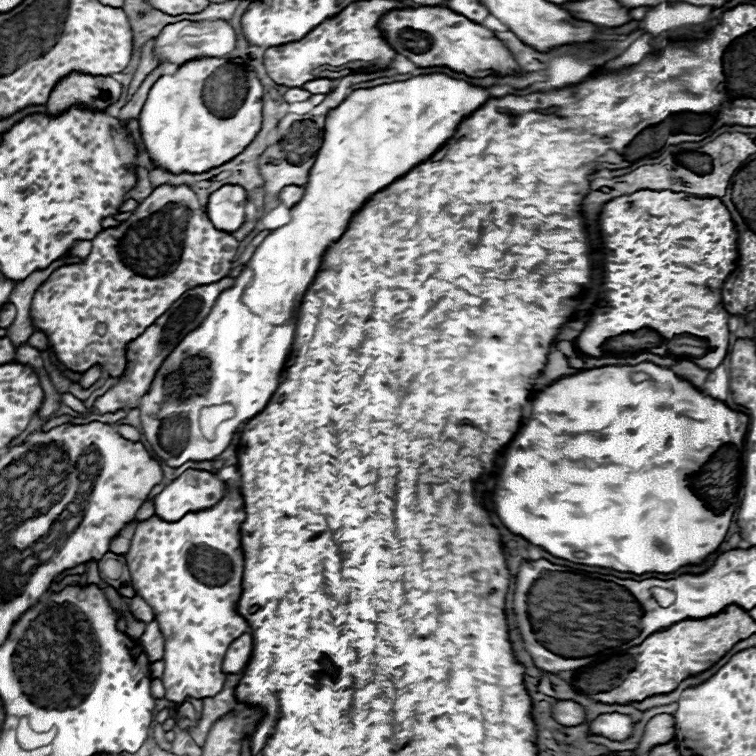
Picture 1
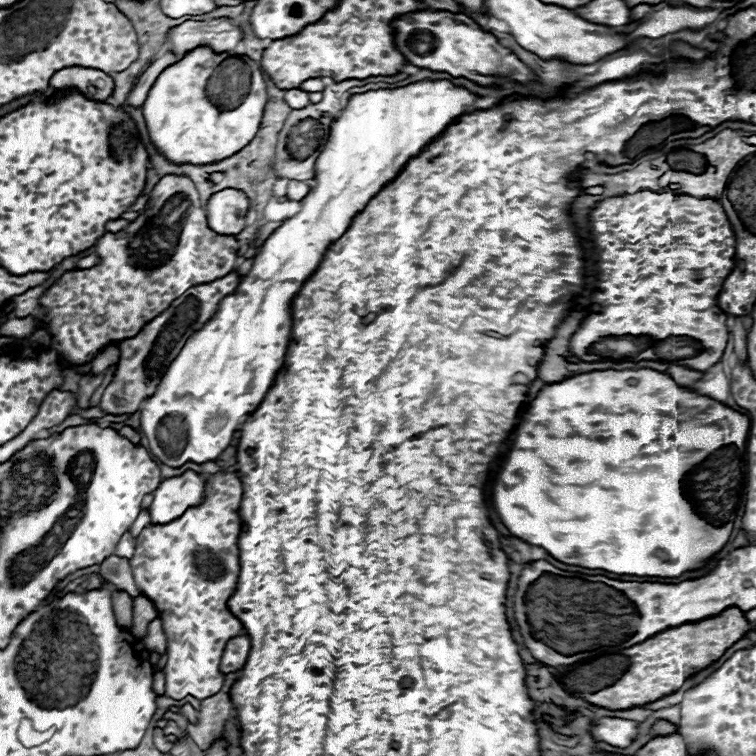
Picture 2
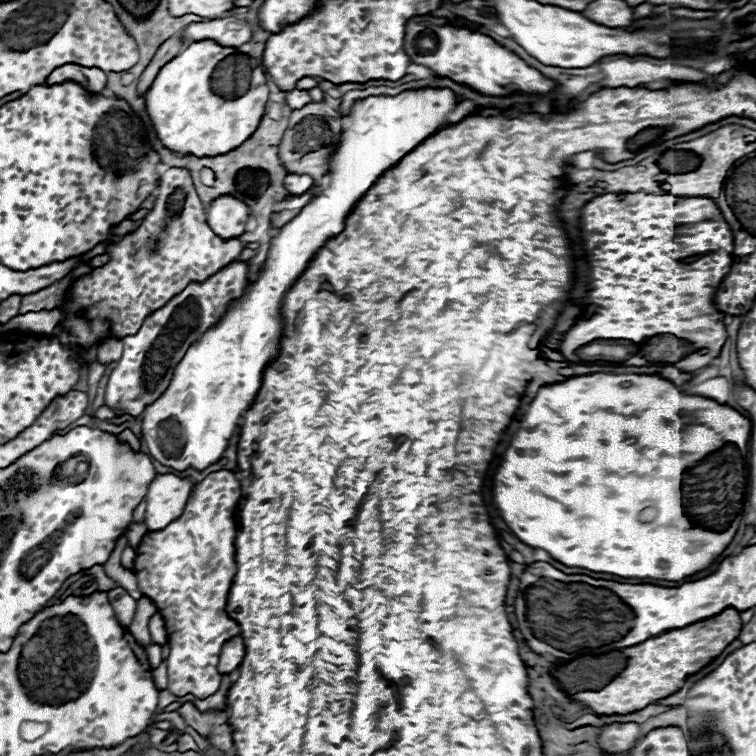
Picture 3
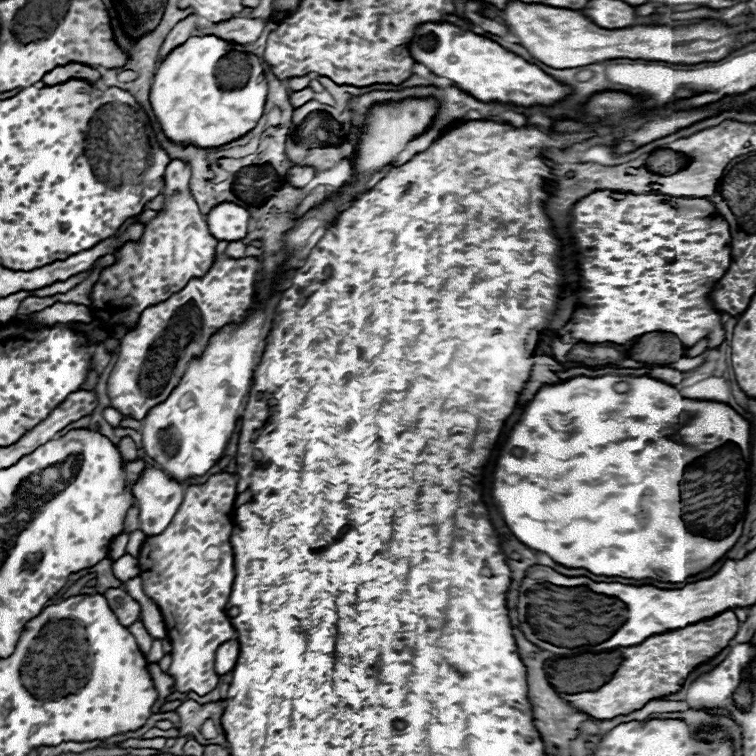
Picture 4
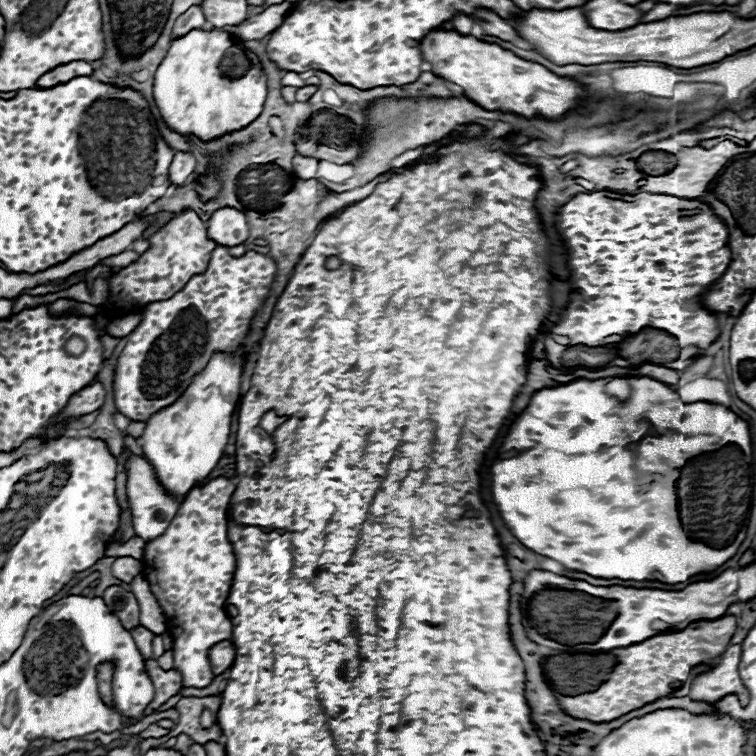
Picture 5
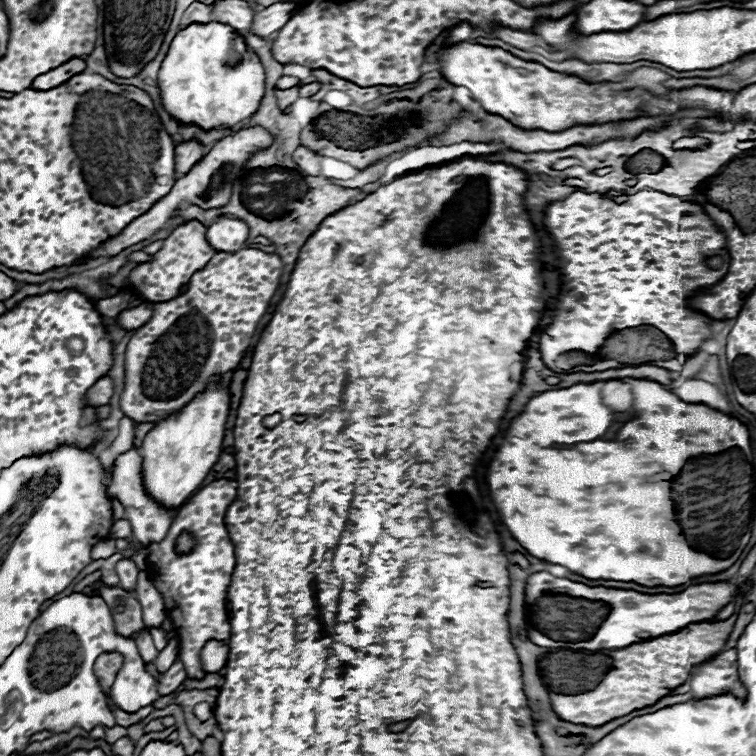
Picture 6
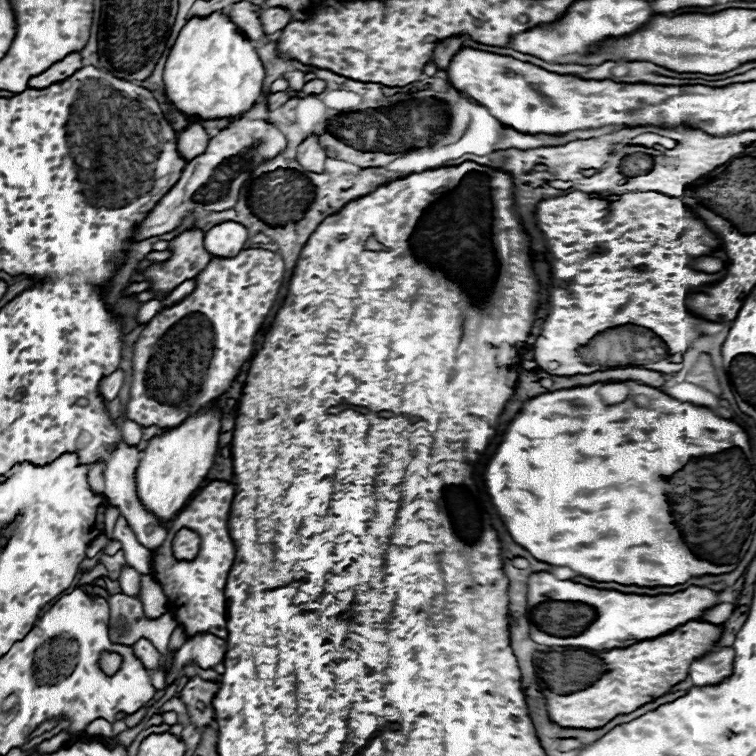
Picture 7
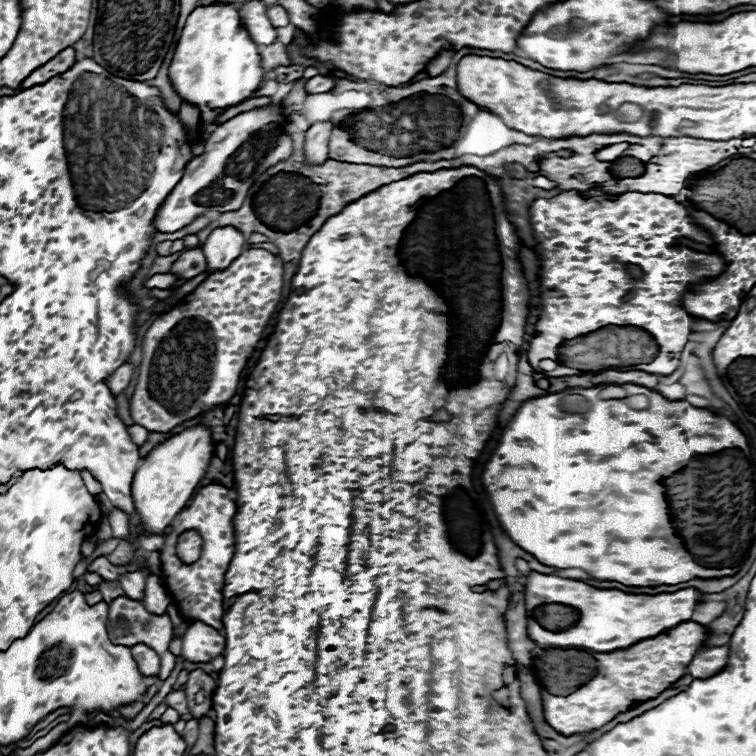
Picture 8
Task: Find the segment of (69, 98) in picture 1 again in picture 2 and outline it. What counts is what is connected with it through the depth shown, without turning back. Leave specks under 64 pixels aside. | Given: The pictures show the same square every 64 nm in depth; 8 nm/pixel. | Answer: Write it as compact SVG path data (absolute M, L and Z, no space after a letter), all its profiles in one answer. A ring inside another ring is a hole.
M78 66L64 68L52 76L52 80L50 80L52 92L70 90L70 88L82 92L88 100L106 102L112 96L114 80L104 72L90 70L90 68L78 68Z

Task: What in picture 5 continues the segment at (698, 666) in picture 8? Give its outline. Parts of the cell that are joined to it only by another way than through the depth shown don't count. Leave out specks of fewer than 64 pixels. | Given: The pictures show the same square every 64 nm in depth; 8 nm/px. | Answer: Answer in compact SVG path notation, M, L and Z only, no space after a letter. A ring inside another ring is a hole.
M734 644L722 656L722 662L694 678L690 688L690 698L696 702L718 702L728 696L732 690L738 690L738 664L742 656L742 646Z

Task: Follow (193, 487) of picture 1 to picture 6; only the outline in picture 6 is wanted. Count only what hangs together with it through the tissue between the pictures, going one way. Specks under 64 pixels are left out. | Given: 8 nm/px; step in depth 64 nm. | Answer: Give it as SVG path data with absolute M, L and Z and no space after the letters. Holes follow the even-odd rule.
M128 450L116 458L114 468L112 468L112 484L108 488L108 494L112 498L118 498L124 504L124 508L126 508L124 518L130 522L134 538L138 542L148 546L152 542L160 542L166 538L166 532L172 524L176 510L168 510L166 506L158 504L154 498L148 496L148 492L144 488L144 480L142 480L142 456L136 450Z

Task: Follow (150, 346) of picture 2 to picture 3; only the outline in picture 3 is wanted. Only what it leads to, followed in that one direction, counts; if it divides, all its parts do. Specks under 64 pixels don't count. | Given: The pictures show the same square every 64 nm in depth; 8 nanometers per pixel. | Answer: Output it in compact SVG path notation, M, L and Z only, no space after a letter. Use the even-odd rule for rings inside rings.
M232 262L224 270L214 274L212 278L204 282L188 284L184 292L180 292L160 310L150 314L134 336L122 338L122 344L124 344L122 358L110 374L104 404L110 410L114 410L114 414L118 416L122 414L140 416L144 408L152 404L154 400L158 400L160 394L168 388L174 366L182 360L188 346L220 320L228 302L240 298L246 284L248 284L246 264Z

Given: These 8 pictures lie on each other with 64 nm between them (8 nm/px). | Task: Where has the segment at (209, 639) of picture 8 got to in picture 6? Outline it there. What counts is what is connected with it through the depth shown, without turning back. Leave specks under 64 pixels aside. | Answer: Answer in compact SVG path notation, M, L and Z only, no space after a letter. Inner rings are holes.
M210 640L202 648L202 666L206 668L206 672L220 672L228 662L228 654L230 654L228 642ZM176 660L172 664L172 668L168 672L164 672L164 674L160 674L154 664L146 664L146 670L154 676L156 688L158 688L160 696L170 696L182 684L182 662L180 660Z

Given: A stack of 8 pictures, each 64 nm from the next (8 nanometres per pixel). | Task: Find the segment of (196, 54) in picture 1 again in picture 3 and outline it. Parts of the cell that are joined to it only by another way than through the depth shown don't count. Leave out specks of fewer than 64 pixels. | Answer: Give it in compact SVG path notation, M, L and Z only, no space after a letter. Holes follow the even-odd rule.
M234 16L194 22L194 24L188 24L182 32L182 38L186 44L198 42L198 40L214 40L226 48L238 48L240 44L248 42L250 36L252 36L250 26L244 20L236 20Z

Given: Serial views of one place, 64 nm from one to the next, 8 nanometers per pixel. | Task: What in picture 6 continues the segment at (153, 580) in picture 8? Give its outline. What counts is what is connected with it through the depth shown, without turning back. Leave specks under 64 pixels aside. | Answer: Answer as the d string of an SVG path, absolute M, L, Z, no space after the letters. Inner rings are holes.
M146 572L138 574L138 582L134 588L134 596L138 598L140 606L142 606L142 620L146 626L162 626L166 612L164 612L164 600L160 596L160 592L154 588L154 584L148 580Z

